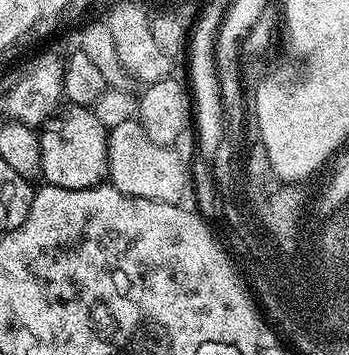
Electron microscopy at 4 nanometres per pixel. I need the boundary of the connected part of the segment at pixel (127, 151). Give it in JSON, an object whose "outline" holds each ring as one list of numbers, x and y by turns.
{"outline":[[138,120,118,124,108,131,108,178,110,185,126,196,134,196,142,200,158,200,162,204,180,204,185,200,184,193,190,190,190,170,175,154,172,146,163,146,150,138,146,128]]}

